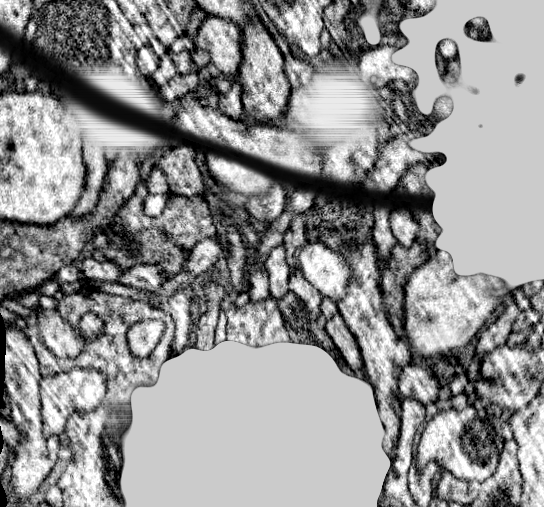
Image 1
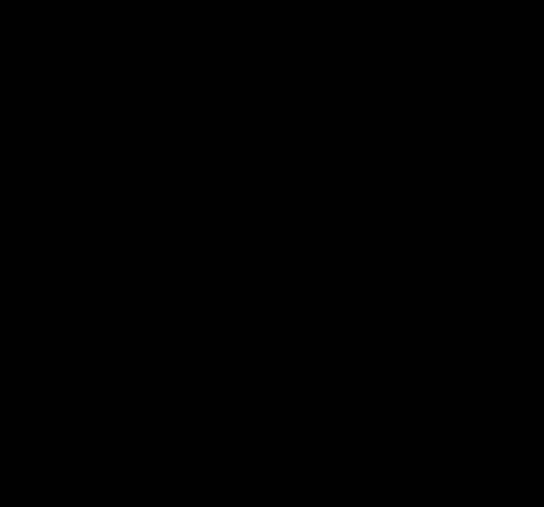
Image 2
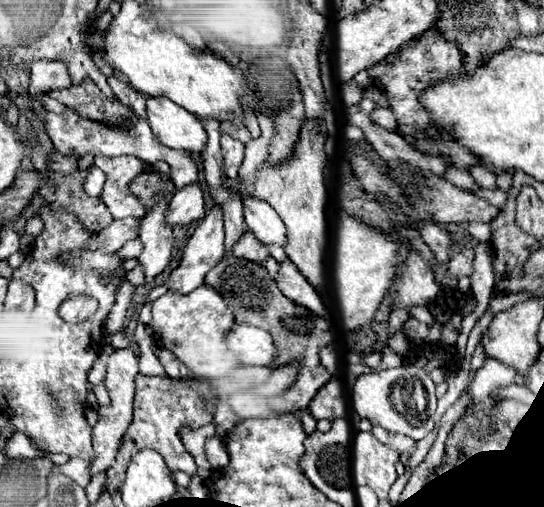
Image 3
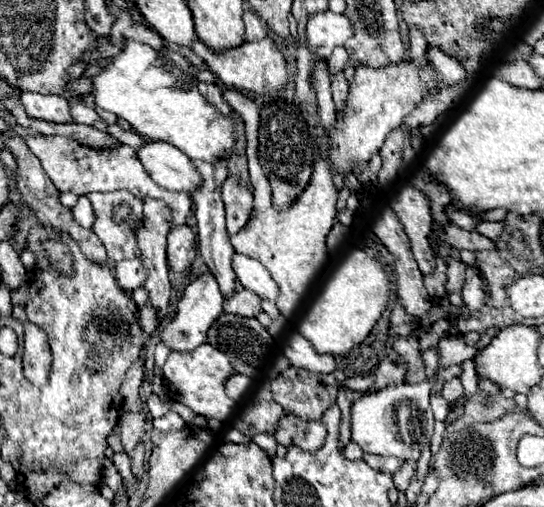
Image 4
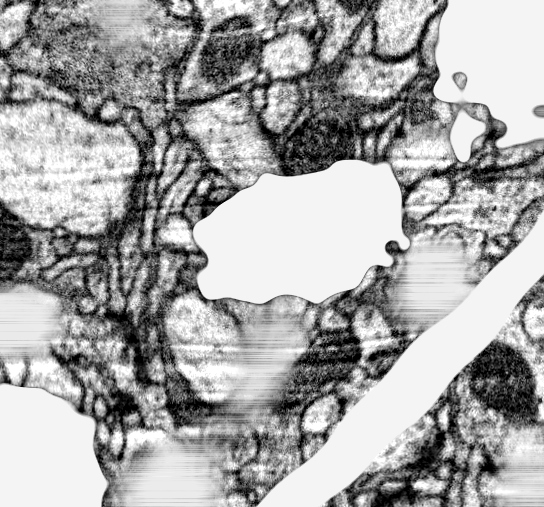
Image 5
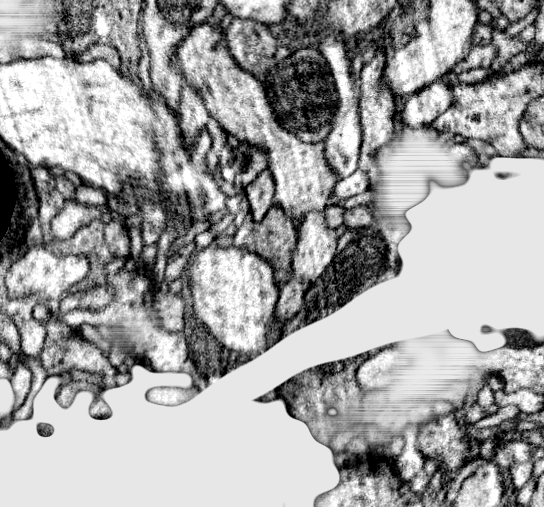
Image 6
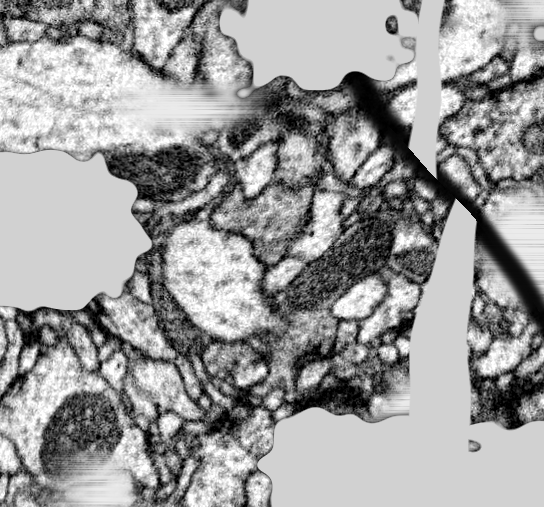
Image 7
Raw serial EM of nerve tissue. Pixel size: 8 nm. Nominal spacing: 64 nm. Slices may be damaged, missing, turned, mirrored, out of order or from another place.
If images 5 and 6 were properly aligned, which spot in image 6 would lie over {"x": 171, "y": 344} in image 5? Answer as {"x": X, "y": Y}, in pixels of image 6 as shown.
{"x": 189, "y": 294}

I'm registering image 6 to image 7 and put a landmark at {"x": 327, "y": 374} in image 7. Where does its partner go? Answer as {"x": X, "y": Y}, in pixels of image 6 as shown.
{"x": 356, "y": 440}

